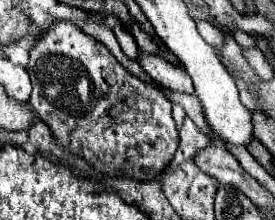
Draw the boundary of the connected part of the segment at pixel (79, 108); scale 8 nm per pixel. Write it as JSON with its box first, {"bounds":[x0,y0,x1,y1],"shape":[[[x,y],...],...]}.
{"bounds":[27,21,179,181],"shape":[[[55,21],[39,35],[31,49],[27,73],[31,75],[33,83],[29,105],[51,129],[53,139],[67,147],[73,155],[85,159],[101,175],[151,181],[157,179],[167,169],[167,165],[171,165],[179,137],[171,117],[169,99],[165,99],[165,95],[159,93],[153,85],[133,77],[103,43],[97,43],[93,37],[85,35],[71,21]]]}

